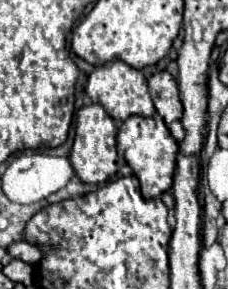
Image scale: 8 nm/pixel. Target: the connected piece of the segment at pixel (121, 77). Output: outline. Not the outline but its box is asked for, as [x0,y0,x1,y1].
[85,60,155,120]

